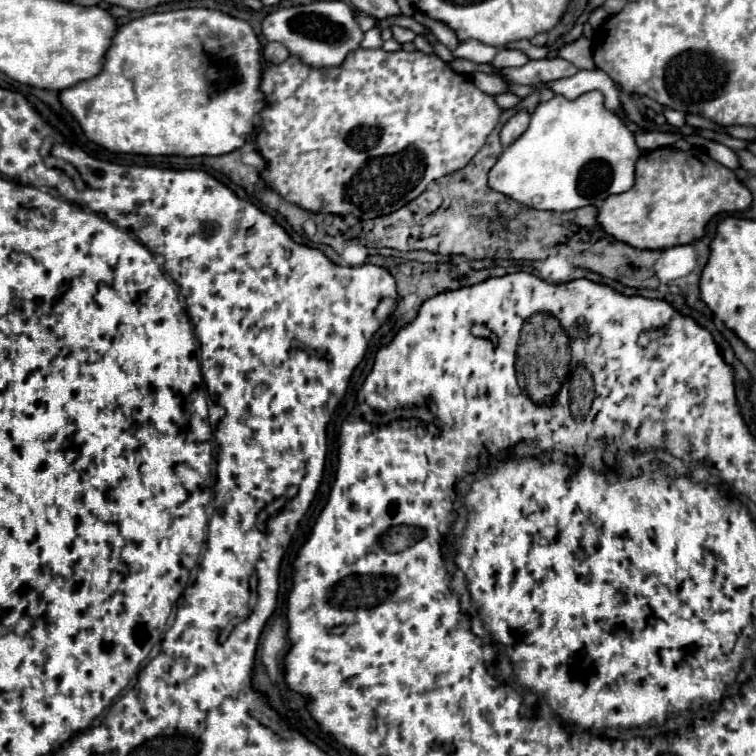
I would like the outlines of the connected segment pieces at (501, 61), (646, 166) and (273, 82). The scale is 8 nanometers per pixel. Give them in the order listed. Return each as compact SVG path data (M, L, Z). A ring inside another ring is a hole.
M501 48L497 52L497 56L493 58L491 66L495 66L495 68L515 68L515 66L523 66L527 62L529 62L529 58L527 58L525 52L511 50L511 48Z
M657 148L641 154L635 166L635 184L631 190L609 196L599 208L599 226L619 242L639 250L663 250L679 244L691 244L705 234L705 224L719 212L745 212L751 204L751 192L735 174L713 162L705 152Z
M357 48L347 54L343 64L325 66L325 68L315 68L315 66L301 62L301 58L297 58L297 56L289 56L285 62L269 66L263 72L261 92L265 94L267 106L259 112L261 126L255 136L255 146L257 146L257 152L265 160L265 168L261 170L261 178L265 180L265 184L269 188L277 190L281 194L281 198L285 198L289 204L295 204L307 212L325 212L325 214L333 214L333 216L353 214L361 220L375 220L375 218L381 218L385 214L391 214L391 212L403 208L405 204L415 200L425 190L425 186L429 182L463 168L481 150L481 146L485 144L487 136L495 128L499 114L501 114L501 108L495 104L493 96L481 92L469 76L461 76L461 74L453 72L451 66L447 62L443 62L441 58L427 56L419 50L417 52L405 52L405 50L385 52L385 50Z

